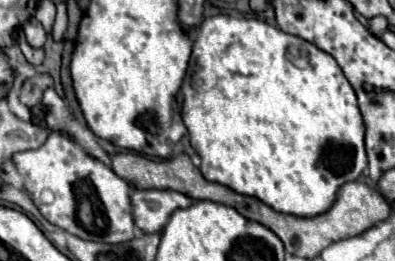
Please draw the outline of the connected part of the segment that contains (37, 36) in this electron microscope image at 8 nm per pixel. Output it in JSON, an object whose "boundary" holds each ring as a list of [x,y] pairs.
{"boundary":[[[32,17],[24,23],[24,33],[26,33],[26,39],[32,47],[42,47],[46,41],[46,31],[36,17]]]}

